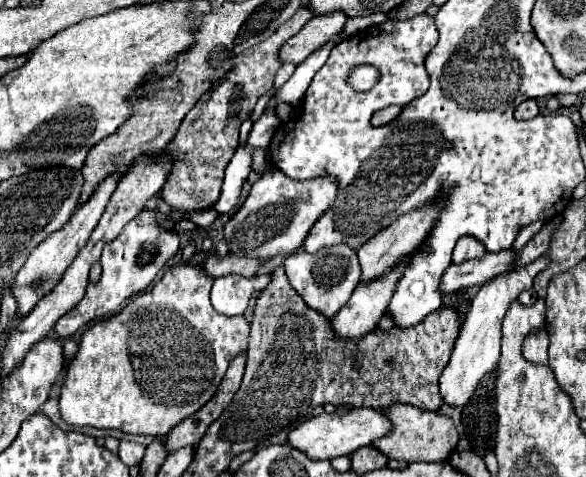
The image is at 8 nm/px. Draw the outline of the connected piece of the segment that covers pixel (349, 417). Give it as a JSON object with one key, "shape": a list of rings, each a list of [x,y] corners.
{"shape":[[[337,407],[335,413],[331,413],[331,415],[323,413],[319,417],[311,417],[307,421],[303,421],[301,425],[297,425],[295,429],[291,429],[289,435],[287,435],[287,443],[293,445],[295,449],[303,451],[313,461],[317,461],[317,459],[335,459],[335,457],[341,457],[341,455],[351,455],[359,447],[371,445],[375,439],[389,433],[389,429],[391,429],[389,419],[385,417],[385,413],[381,409],[345,409],[345,407]]]}

